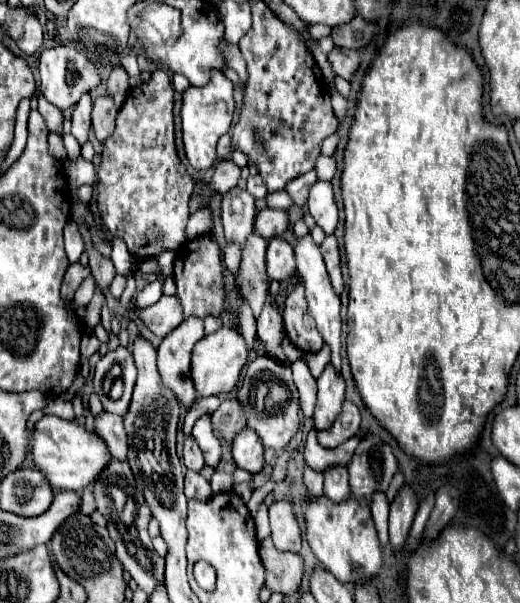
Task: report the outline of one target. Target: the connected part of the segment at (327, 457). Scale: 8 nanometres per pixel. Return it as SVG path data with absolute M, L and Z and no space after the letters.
M311 431L307 435L307 443L305 443L305 449L303 449L303 457L305 457L305 463L317 471L317 473L323 473L325 467L337 467L337 465L349 465L349 459L353 457L353 451L357 449L359 445L359 437L351 437L349 441L345 441L343 445L335 447L335 449L325 449L317 443L317 435L315 431Z

